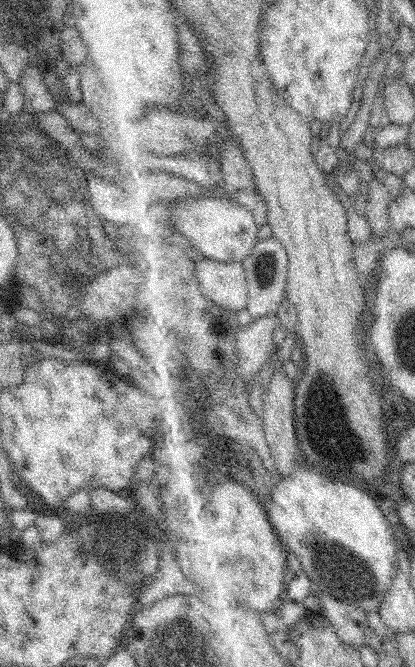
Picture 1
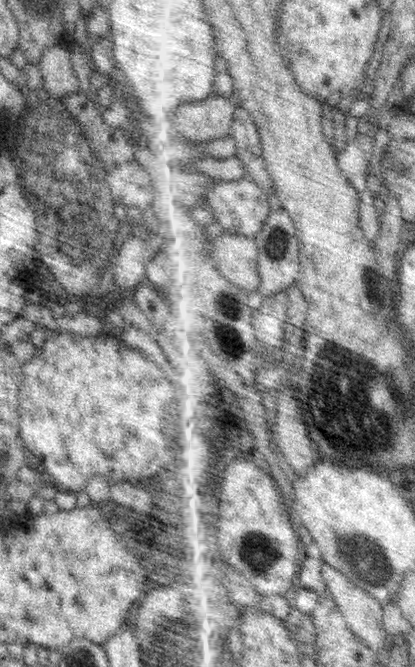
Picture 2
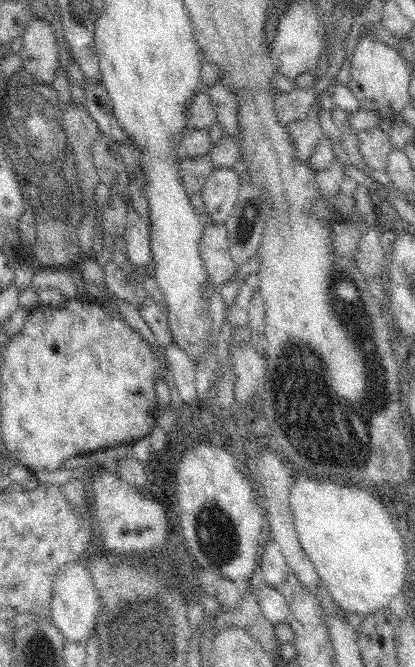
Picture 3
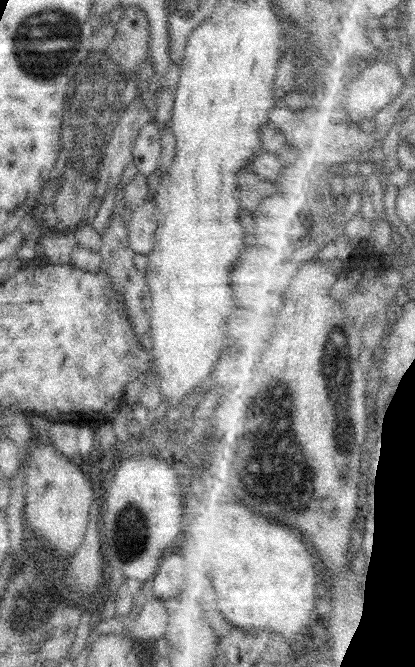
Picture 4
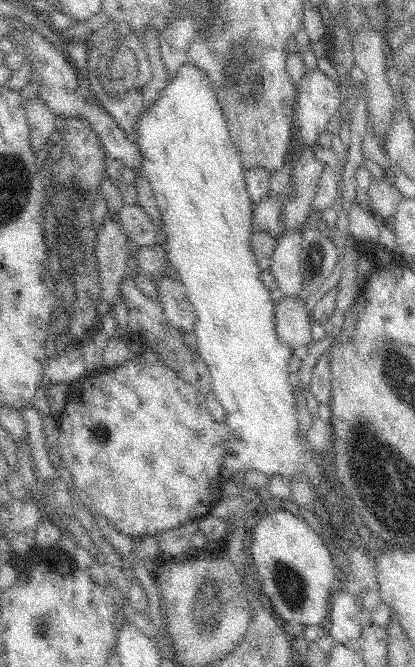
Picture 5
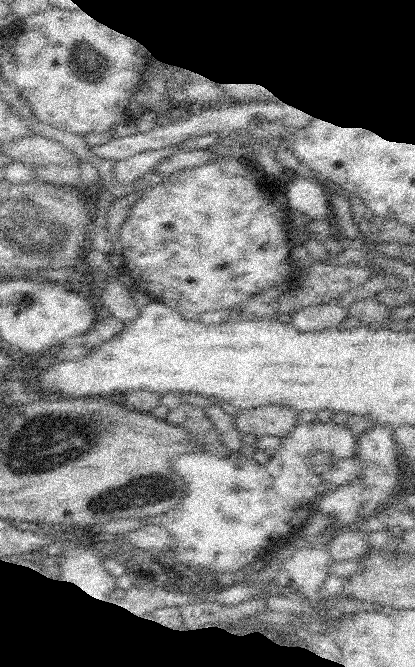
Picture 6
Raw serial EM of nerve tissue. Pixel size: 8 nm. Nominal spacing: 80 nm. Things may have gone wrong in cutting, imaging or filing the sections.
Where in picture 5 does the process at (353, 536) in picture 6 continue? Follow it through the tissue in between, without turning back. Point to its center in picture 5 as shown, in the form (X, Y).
(386, 197)

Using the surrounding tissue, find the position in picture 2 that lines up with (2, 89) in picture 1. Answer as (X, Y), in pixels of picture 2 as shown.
(17, 65)

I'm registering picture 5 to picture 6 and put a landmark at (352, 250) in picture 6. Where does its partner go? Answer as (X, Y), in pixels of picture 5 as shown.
(99, 295)

